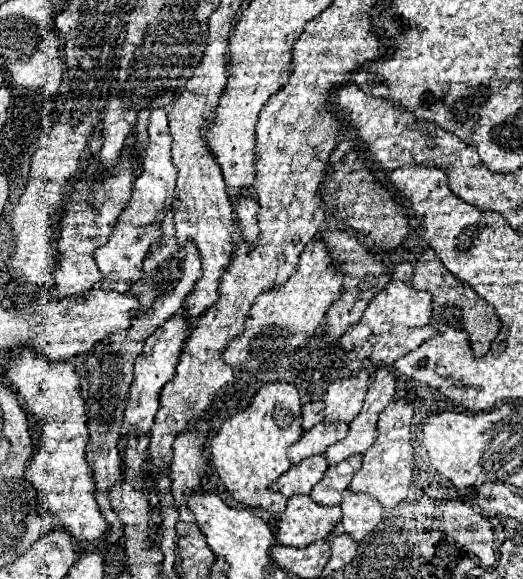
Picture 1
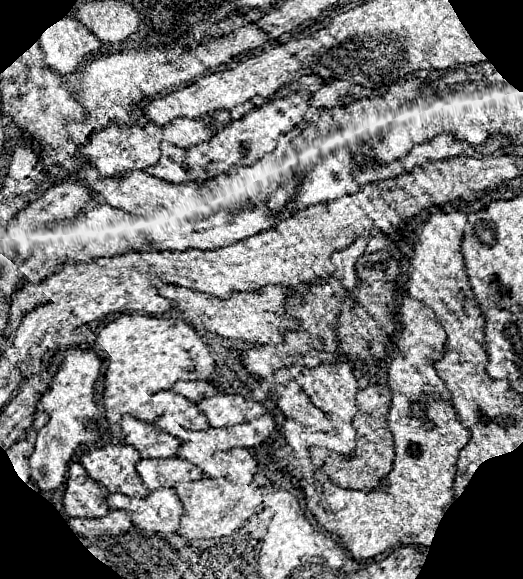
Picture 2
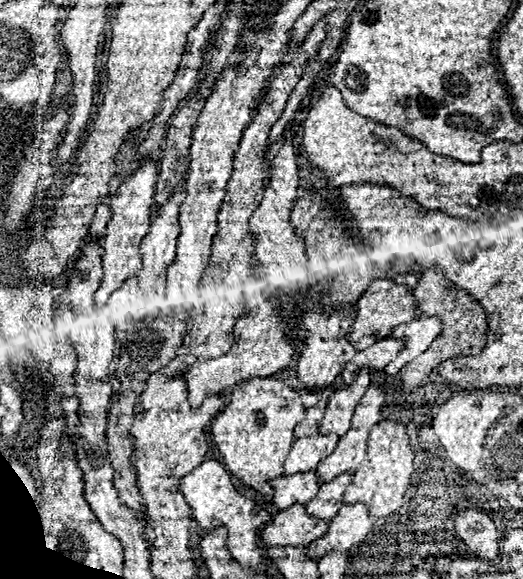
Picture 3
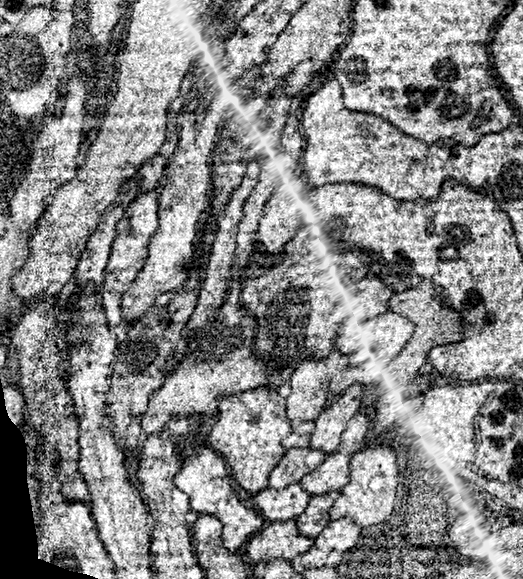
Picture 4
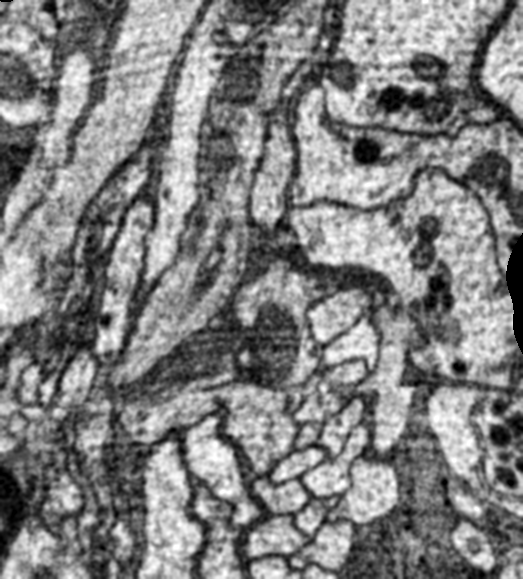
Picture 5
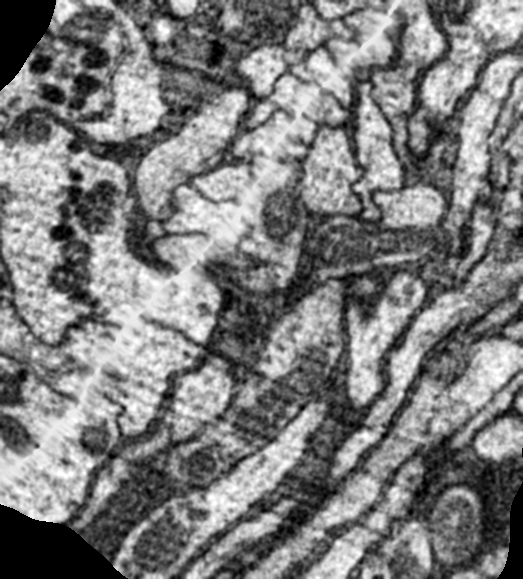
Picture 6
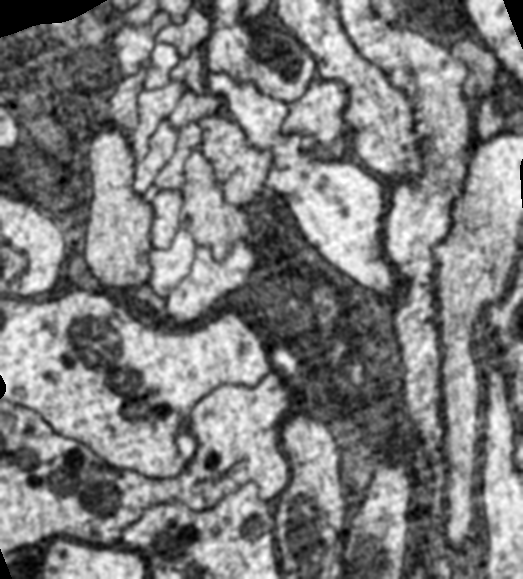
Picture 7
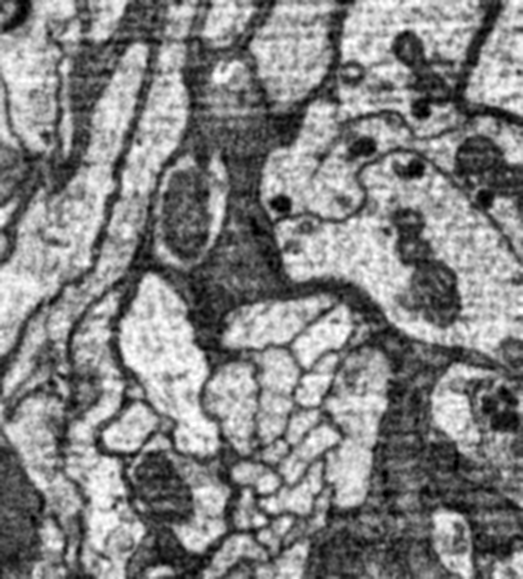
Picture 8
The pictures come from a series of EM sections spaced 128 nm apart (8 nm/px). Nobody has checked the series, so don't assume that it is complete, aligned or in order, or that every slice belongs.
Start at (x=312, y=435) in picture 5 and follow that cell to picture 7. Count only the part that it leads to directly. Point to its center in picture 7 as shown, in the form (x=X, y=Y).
(x=189, y=134)

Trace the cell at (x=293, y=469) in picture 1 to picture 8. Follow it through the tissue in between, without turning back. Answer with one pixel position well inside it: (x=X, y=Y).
(x=245, y=516)

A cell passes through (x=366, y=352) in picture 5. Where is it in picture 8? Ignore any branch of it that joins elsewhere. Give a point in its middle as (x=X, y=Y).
(x=329, y=334)

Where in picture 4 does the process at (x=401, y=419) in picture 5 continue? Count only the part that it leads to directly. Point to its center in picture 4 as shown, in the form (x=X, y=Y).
(x=436, y=326)

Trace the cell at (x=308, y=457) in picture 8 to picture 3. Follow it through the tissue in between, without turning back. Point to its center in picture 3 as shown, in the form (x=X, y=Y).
(x=339, y=412)

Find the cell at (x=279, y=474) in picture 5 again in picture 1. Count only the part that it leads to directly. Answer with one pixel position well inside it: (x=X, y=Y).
(x=315, y=442)

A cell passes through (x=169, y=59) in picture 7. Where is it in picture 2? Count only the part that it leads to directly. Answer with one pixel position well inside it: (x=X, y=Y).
(x=153, y=474)

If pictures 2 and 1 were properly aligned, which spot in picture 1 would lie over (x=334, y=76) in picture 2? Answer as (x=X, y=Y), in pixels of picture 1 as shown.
(x=159, y=93)

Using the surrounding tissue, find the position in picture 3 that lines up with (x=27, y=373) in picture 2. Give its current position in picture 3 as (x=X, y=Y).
(x=180, y=530)

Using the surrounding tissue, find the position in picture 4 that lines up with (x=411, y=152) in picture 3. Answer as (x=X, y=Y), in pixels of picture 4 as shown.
(x=416, y=144)

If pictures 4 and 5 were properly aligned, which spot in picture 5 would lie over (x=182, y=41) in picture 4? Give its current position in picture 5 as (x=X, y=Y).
(x=171, y=26)

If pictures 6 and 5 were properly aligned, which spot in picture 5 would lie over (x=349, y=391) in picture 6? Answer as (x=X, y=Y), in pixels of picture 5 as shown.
(x=145, y=230)

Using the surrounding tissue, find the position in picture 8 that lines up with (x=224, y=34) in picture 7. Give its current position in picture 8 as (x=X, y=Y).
(x=211, y=532)

